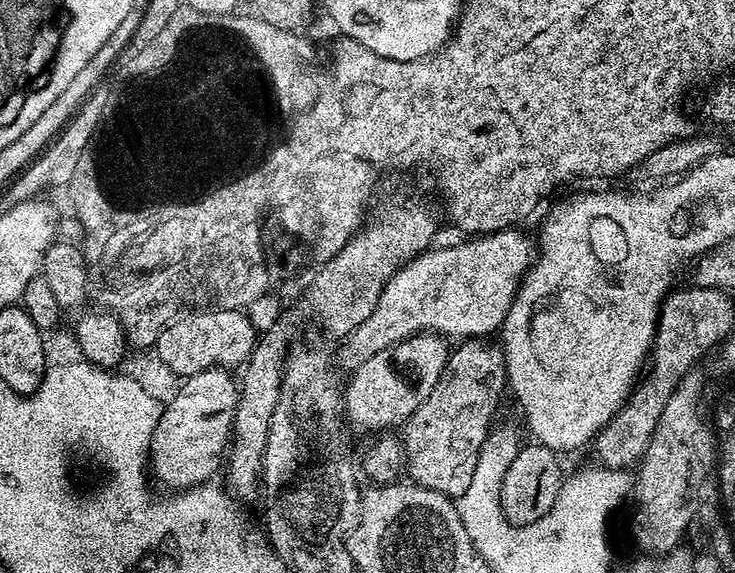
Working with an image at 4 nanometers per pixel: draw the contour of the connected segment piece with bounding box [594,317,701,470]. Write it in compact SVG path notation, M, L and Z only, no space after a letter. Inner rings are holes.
M660 317L655 338L652 339L650 367L632 389L628 402L620 407L620 413L595 436L594 449L596 448L596 456L600 459L597 461L603 467L626 470L630 468L630 464L635 465L644 459L648 443L652 441L652 435L658 426L658 418L662 418L662 410L666 410L666 402L670 402L675 388L700 363L696 356L696 340L680 340L680 328L676 332L674 326L666 330L666 322Z

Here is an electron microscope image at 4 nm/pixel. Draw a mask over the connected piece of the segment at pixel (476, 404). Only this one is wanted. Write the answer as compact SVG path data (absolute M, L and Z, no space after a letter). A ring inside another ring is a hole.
M471 338L455 345L435 392L425 404L414 410L402 428L407 475L412 475L409 477L423 488L449 498L460 496L470 486L470 475L463 472L464 460L468 460L469 469L474 469L478 465L480 448L488 436L484 431L484 420L476 420L472 412L497 415L492 404L488 404L488 392L476 388L476 380L492 380L492 392L496 392L496 368L480 368L480 372L476 372L475 364L480 360L500 360L502 348L499 343L484 343L488 342Z

